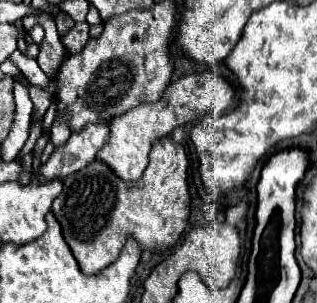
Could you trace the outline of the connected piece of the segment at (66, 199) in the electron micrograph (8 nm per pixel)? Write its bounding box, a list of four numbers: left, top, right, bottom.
[52,138,190,274]

